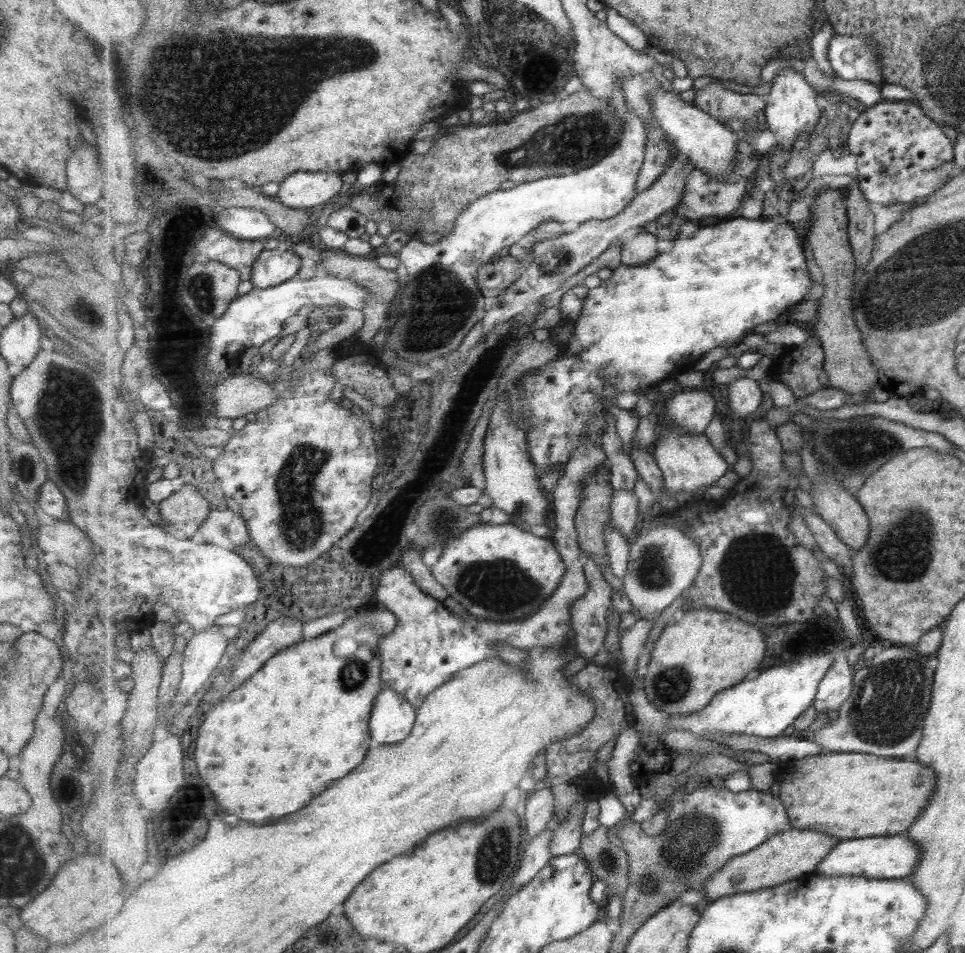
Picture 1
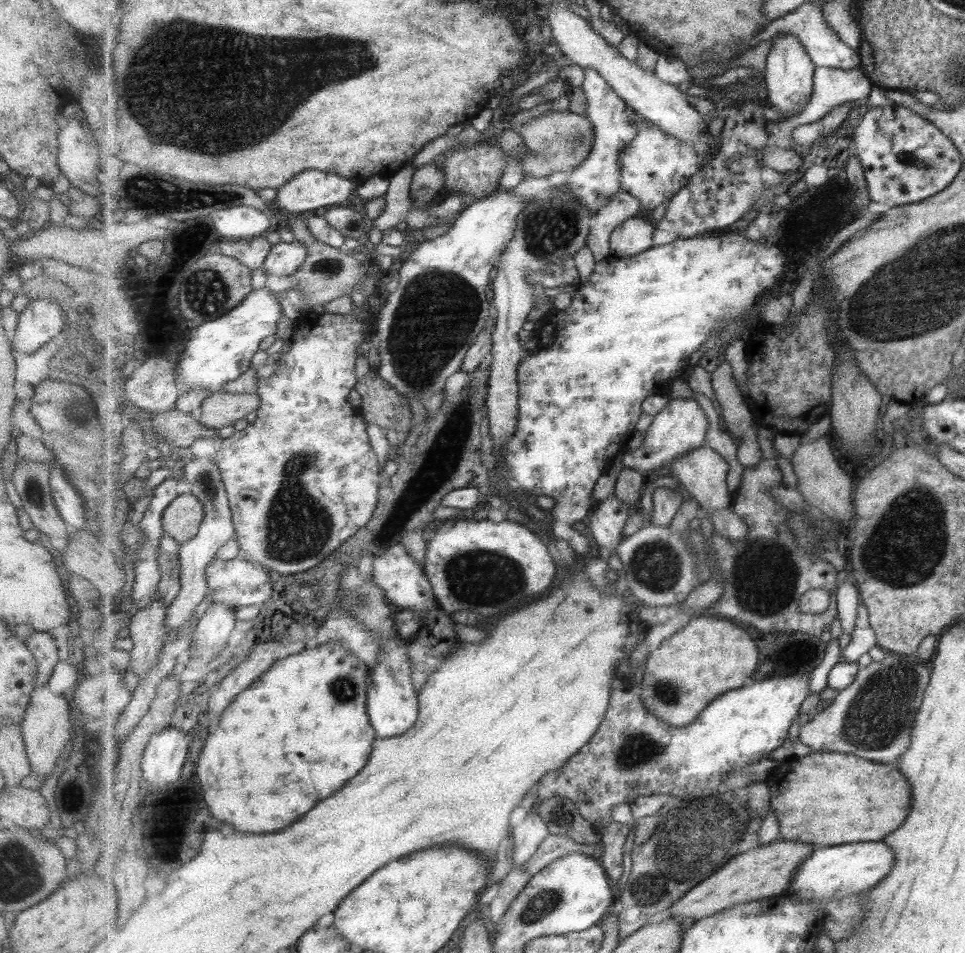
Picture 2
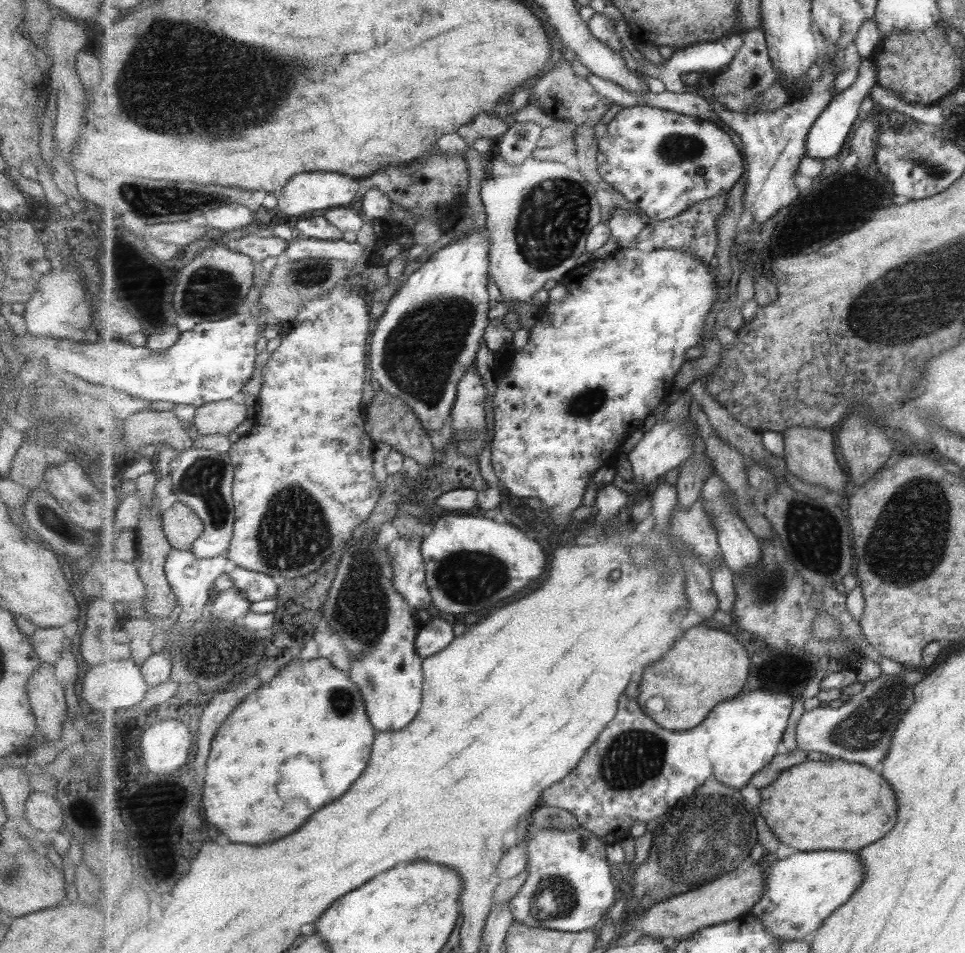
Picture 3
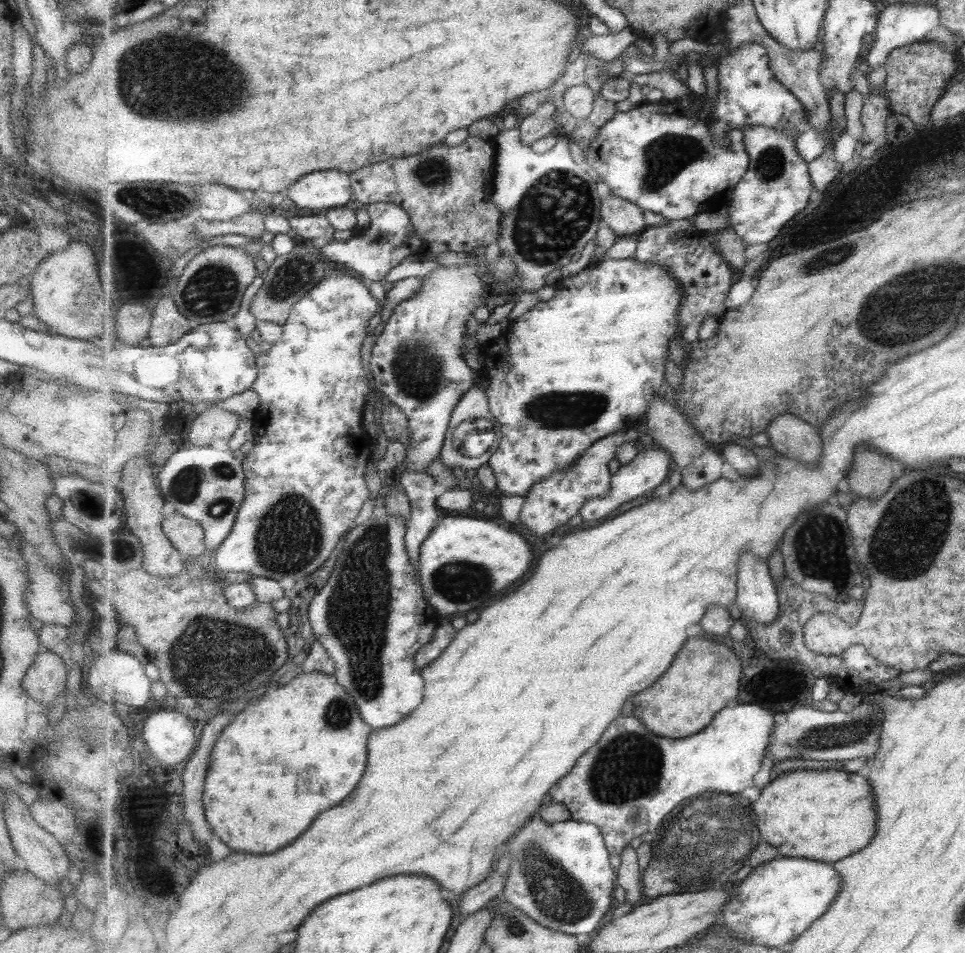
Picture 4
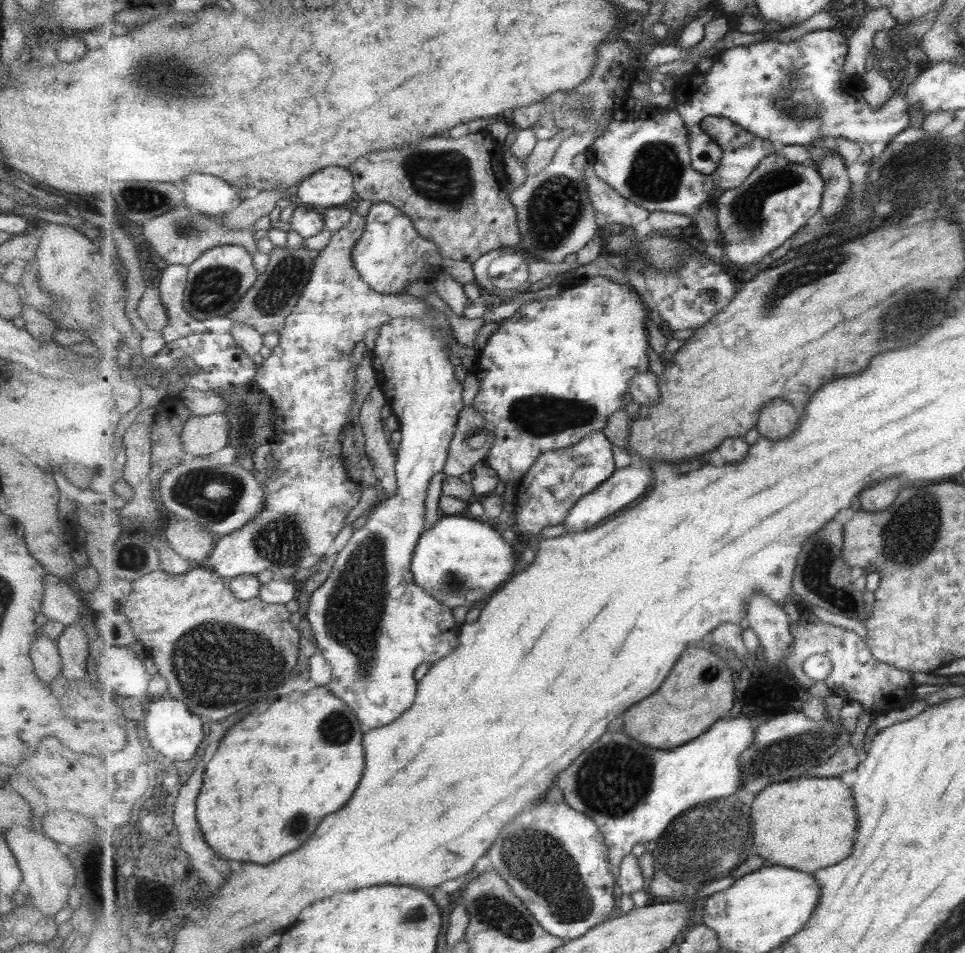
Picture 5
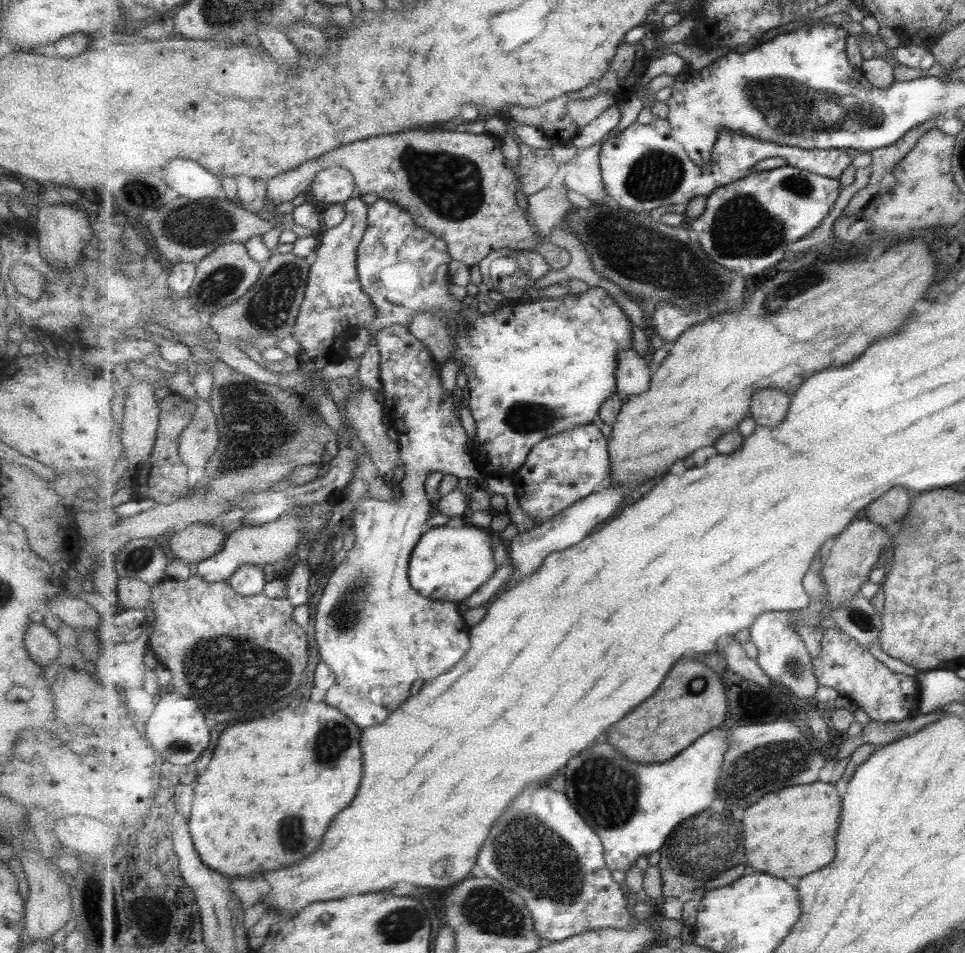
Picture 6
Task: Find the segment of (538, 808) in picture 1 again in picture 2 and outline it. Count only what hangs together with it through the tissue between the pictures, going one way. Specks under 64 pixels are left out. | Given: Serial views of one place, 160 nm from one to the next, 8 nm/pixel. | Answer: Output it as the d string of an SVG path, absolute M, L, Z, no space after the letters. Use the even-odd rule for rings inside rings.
M535 807L526 815L525 820L513 828L513 868L525 865L539 850L551 834L539 810Z

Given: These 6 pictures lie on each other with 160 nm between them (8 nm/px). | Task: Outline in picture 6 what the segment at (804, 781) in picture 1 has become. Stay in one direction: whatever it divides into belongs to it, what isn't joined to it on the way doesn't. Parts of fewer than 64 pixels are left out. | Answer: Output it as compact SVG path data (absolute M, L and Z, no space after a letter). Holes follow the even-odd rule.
M815 782L807 786L791 786L761 798L755 806L747 810L745 820L745 846L747 866L752 872L761 871L797 882L808 874L823 870L836 859L838 853L837 835L842 821L843 799L837 788L825 782Z

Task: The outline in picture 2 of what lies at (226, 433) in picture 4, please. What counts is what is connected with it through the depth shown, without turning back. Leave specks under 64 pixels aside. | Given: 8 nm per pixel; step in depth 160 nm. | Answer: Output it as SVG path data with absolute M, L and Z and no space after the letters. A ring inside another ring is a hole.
M217 391L201 402L200 424L211 429L234 426L247 414L257 413L262 405L258 391L254 393L227 393Z

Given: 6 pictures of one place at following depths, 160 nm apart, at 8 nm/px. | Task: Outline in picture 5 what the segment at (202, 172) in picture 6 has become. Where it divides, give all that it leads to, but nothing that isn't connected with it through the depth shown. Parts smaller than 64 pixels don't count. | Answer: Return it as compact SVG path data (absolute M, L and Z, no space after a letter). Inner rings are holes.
M191 174L185 178L187 206L203 215L223 216L232 211L233 202L239 197L240 188L226 180L209 174Z

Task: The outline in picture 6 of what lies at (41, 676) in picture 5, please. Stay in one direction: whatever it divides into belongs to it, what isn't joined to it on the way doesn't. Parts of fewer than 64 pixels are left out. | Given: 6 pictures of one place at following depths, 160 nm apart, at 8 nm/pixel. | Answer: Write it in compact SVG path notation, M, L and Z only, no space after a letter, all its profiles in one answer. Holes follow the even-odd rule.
M33 622L25 630L23 644L27 655L41 670L57 659L61 648L52 630Z

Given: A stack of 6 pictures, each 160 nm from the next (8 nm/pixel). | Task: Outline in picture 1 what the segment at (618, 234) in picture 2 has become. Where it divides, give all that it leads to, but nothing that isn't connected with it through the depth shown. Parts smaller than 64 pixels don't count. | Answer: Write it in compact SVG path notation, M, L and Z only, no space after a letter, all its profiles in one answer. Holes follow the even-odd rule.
M636 231L619 241L622 265L641 267L655 261L659 253L657 237L647 231Z

